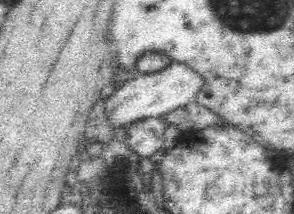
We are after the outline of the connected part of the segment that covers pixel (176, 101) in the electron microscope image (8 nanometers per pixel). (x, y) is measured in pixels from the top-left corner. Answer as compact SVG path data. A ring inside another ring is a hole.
M172 62L168 68L154 73L140 73L107 94L104 100L104 116L108 126L128 129L143 118L163 117L164 114L184 106L194 97L201 85L201 76L183 64Z

